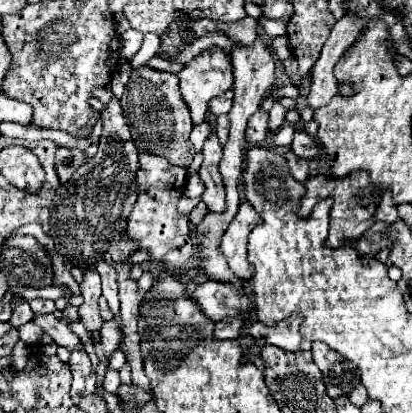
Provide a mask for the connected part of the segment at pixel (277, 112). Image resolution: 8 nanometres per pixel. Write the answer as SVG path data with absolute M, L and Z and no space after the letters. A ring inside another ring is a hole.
M278 103L270 109L270 131L276 131L276 129L282 127L284 115L286 115L286 109L282 105L278 105Z

